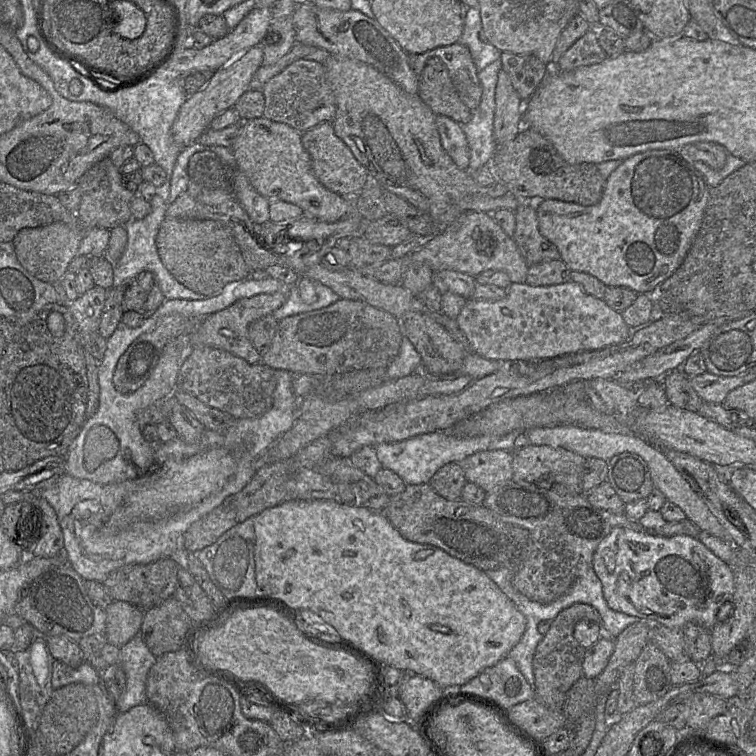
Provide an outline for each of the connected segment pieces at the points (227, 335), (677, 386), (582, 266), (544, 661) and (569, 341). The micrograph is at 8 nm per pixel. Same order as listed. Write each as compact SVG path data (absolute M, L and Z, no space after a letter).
M286 289L273 294L259 294L243 298L228 308L203 318L198 328L189 336L189 348L195 346L219 348L232 353L249 364L260 363L262 356L249 340L248 327L255 320L266 315L271 315L285 303L286 299Z
M680 370L669 372L662 379L668 404L687 411L698 412L704 402L690 384L689 377Z
M648 150L628 157L606 178L602 198L594 205L583 206L560 200L543 199L536 207L539 232L556 246L560 253L560 259L571 271L590 274L607 287L626 287L638 294L652 293L658 285L669 278L682 264L703 221L705 208L709 200L710 187L708 187L702 174L694 167L693 163L684 159L678 150Z
M575 603L568 608L562 610L552 621L549 630L544 638L536 647L533 670L536 681L536 697L547 707L553 710L562 710L566 700L566 696L570 688L583 676L582 664L586 654L586 650L582 647L573 636L575 624L579 620L589 620L591 622L599 623L602 626L602 619L599 612L589 604Z
M571 281L551 286L511 283L503 299L467 299L456 321L468 339L471 352L501 362L534 362L582 351L599 350L623 343L632 334L621 312L613 310L603 299L586 293L580 285Z

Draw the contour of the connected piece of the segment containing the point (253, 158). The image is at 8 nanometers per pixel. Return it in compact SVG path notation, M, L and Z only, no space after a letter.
M264 116L243 121L231 150L240 171L255 190L270 201L295 204L304 211L304 215L328 223L342 220L355 212L354 197L340 196L318 181L310 155L302 144L302 133L291 126Z

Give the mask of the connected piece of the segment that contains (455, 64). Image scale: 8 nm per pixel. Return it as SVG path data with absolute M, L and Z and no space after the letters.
M457 42L421 54L409 54L410 66L418 75L434 57L444 62L459 98L473 112L480 104L482 87L470 50Z

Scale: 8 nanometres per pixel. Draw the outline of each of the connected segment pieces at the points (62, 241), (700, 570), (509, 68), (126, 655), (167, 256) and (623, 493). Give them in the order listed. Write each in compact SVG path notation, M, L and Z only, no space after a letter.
M53 222L37 228L23 228L14 237L15 254L19 263L34 277L54 283L61 280L67 273L68 265L78 255L79 245L87 228L77 222L66 224Z
M616 527L599 543L593 556L592 568L602 583L603 595L610 608L651 624L660 624L675 629L682 629L688 623L695 623L711 631L715 624L717 624L717 611L726 602L732 601L735 590L733 574L727 563L715 556L697 538L684 535L661 537L646 531L635 531L628 528Z
M502 52L499 59L518 95L527 101L545 78L547 64L531 54Z
M140 632L120 647L119 665L125 673L126 684L119 699L115 698L116 717L146 702L146 679L156 659L143 642Z
M165 217L156 237L156 246L171 275L187 289L204 296L213 296L227 285L248 279L251 275L230 231L213 220Z
M623 452L607 465L607 481L625 504L647 499L654 489L648 465L637 454Z

